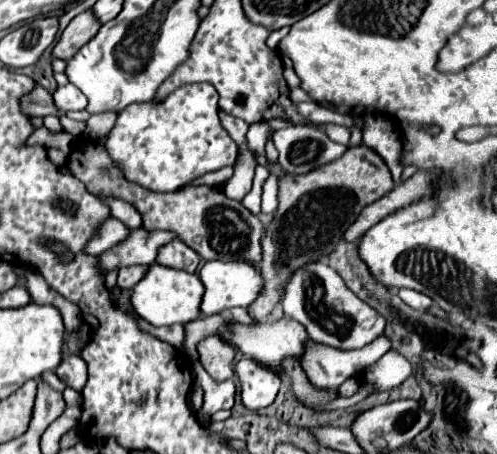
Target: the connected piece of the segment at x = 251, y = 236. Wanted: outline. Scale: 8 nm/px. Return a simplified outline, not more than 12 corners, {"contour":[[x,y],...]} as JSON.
{"contour":[[105,138],[69,156],[89,192],[131,202],[143,228],[205,260],[261,262],[263,224],[209,186],[127,182]]}

